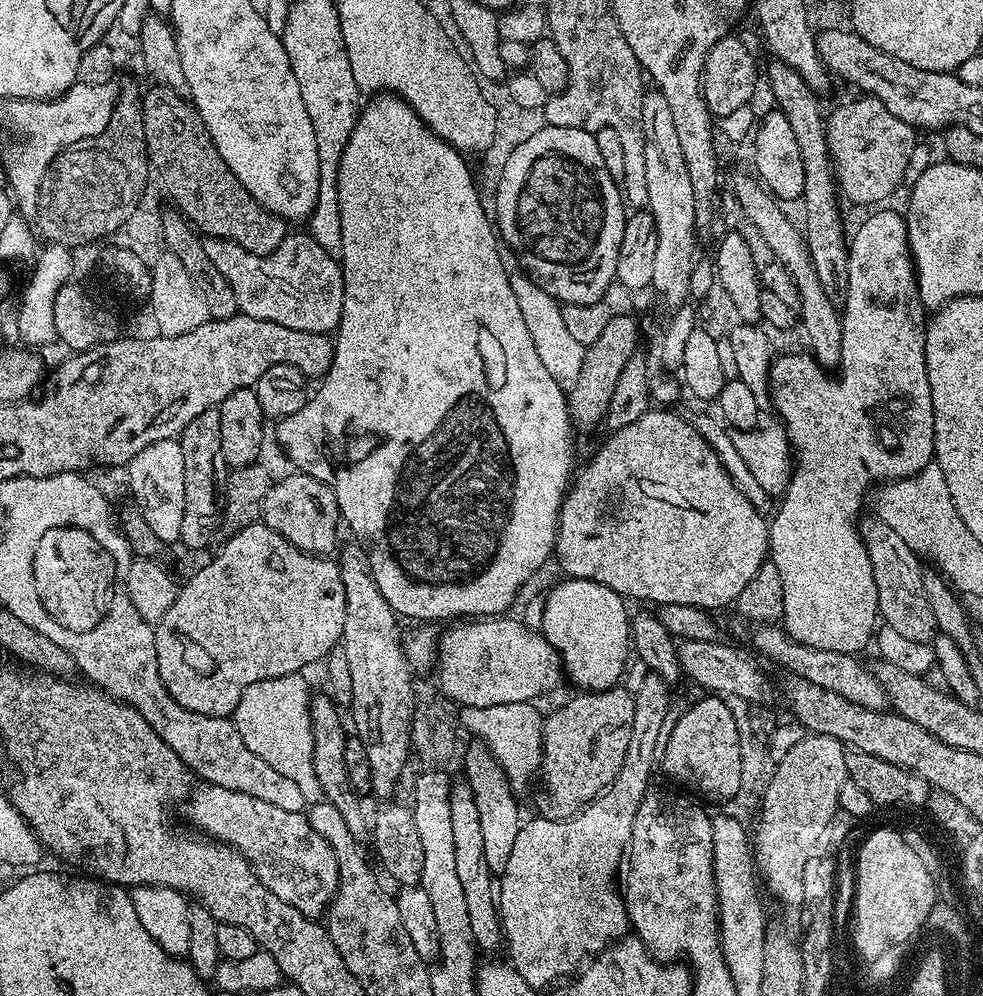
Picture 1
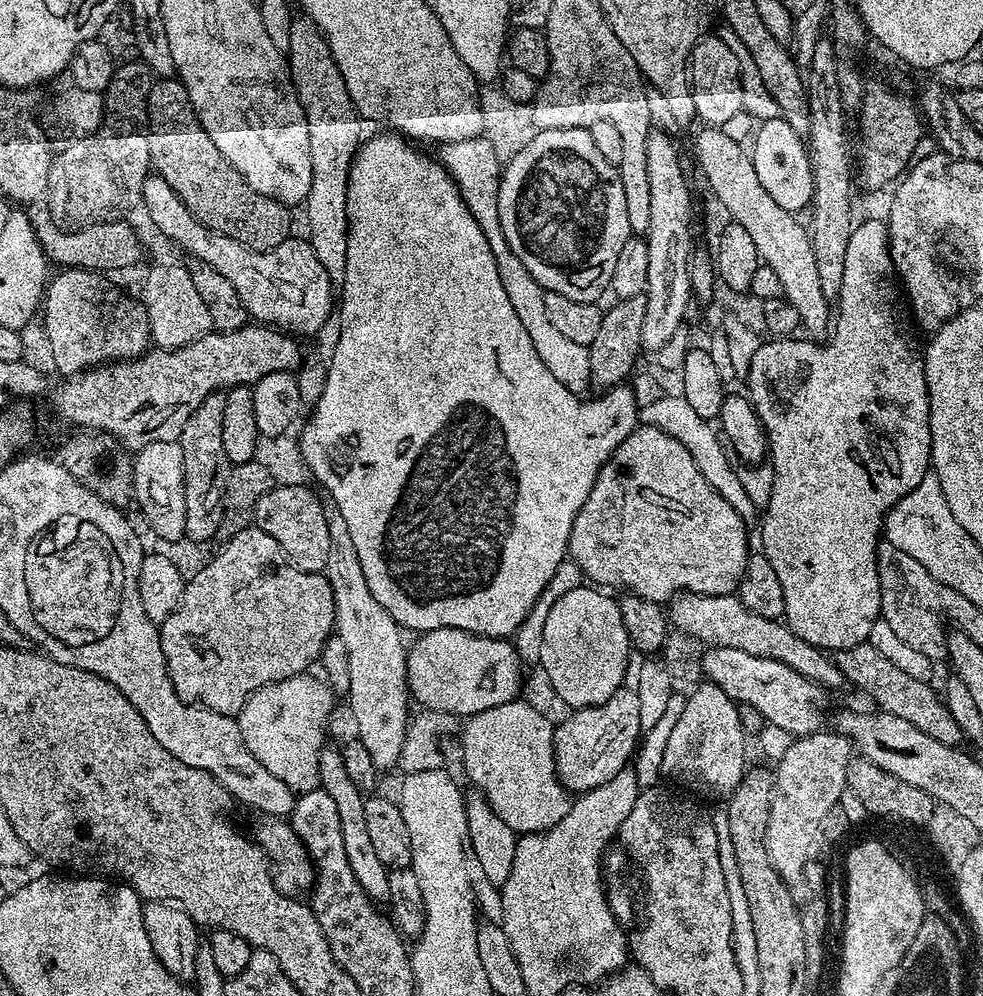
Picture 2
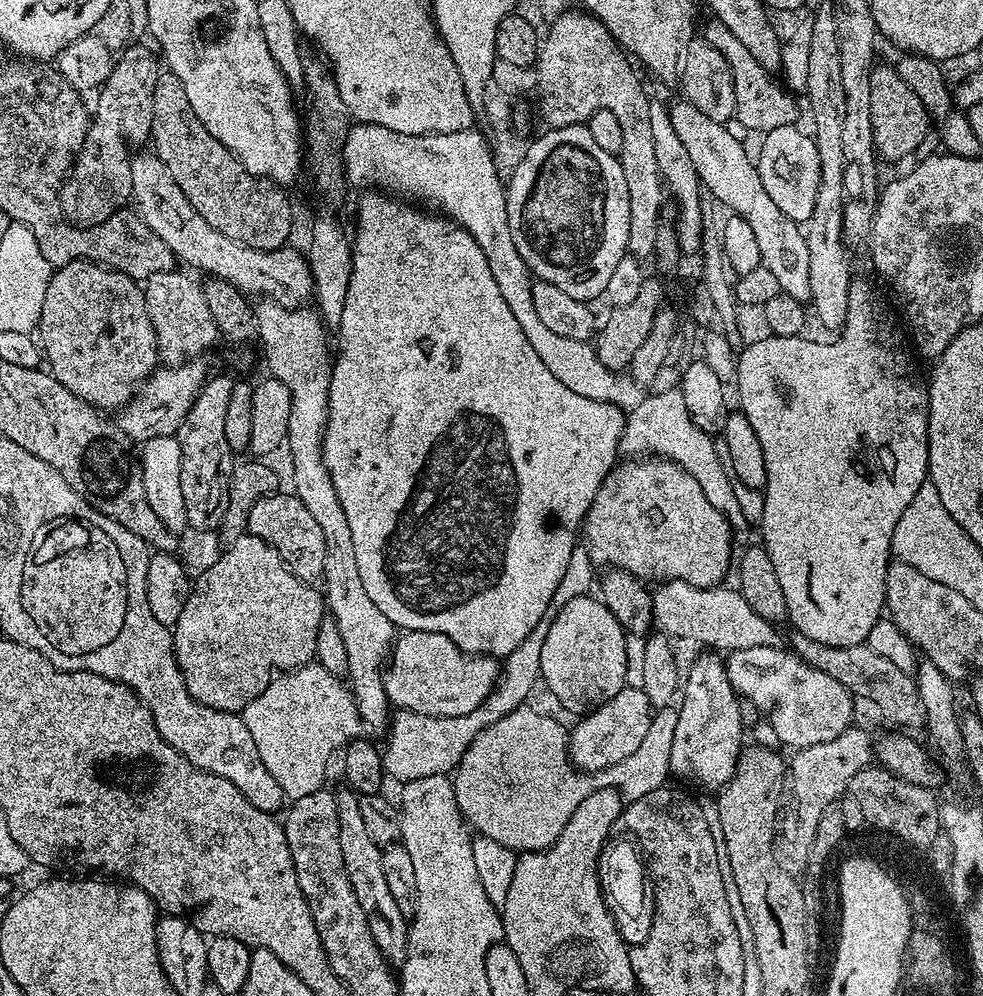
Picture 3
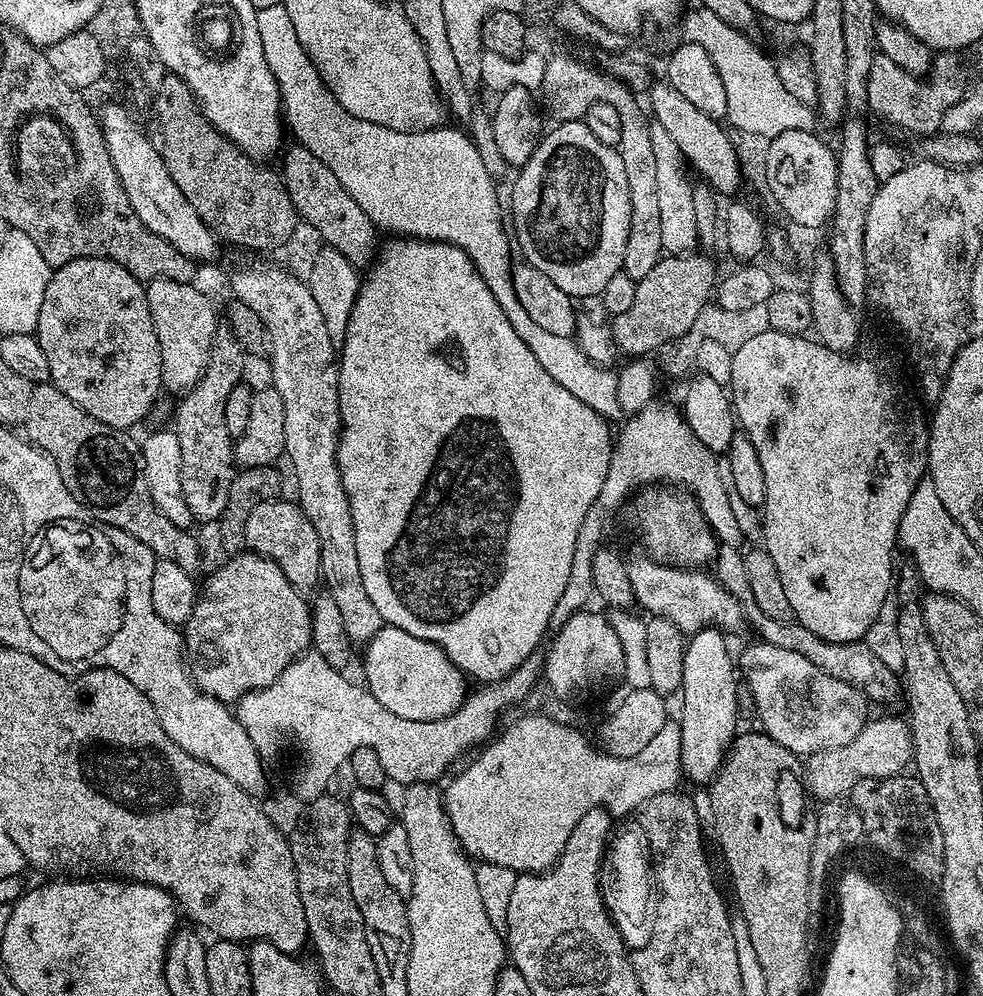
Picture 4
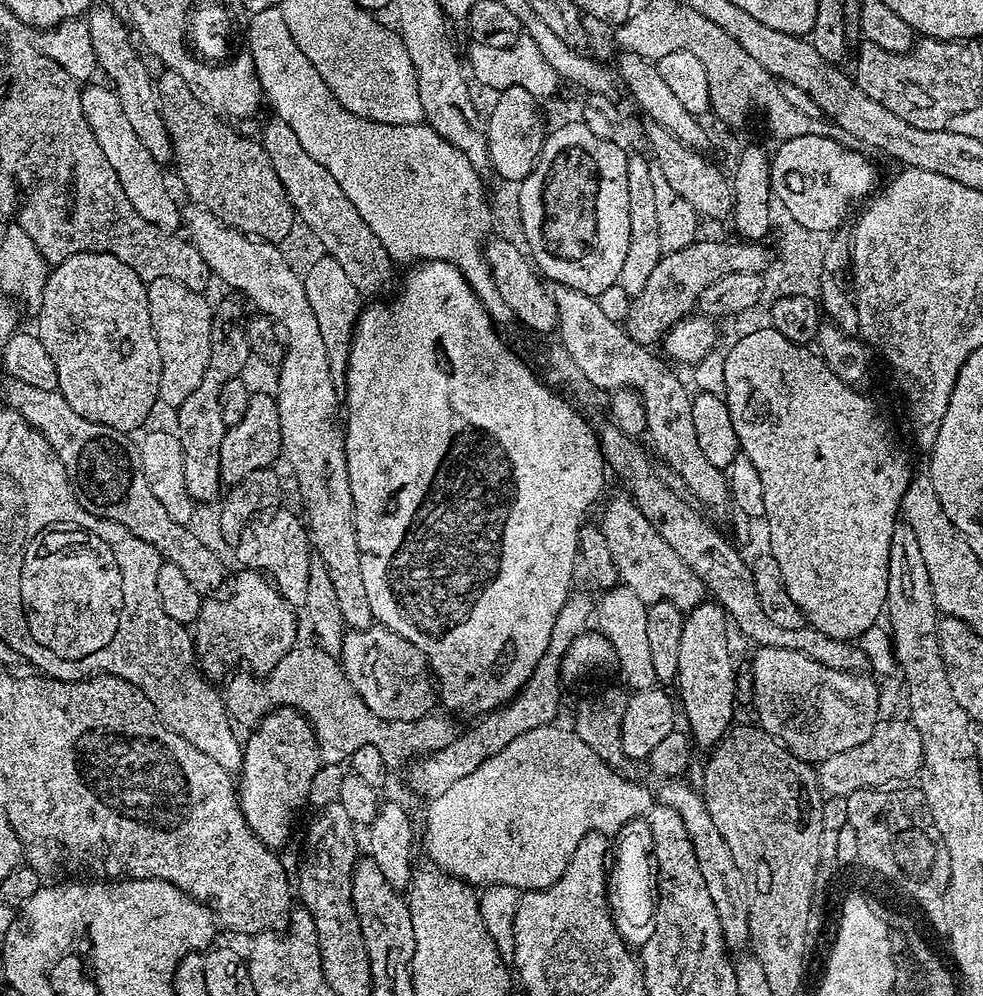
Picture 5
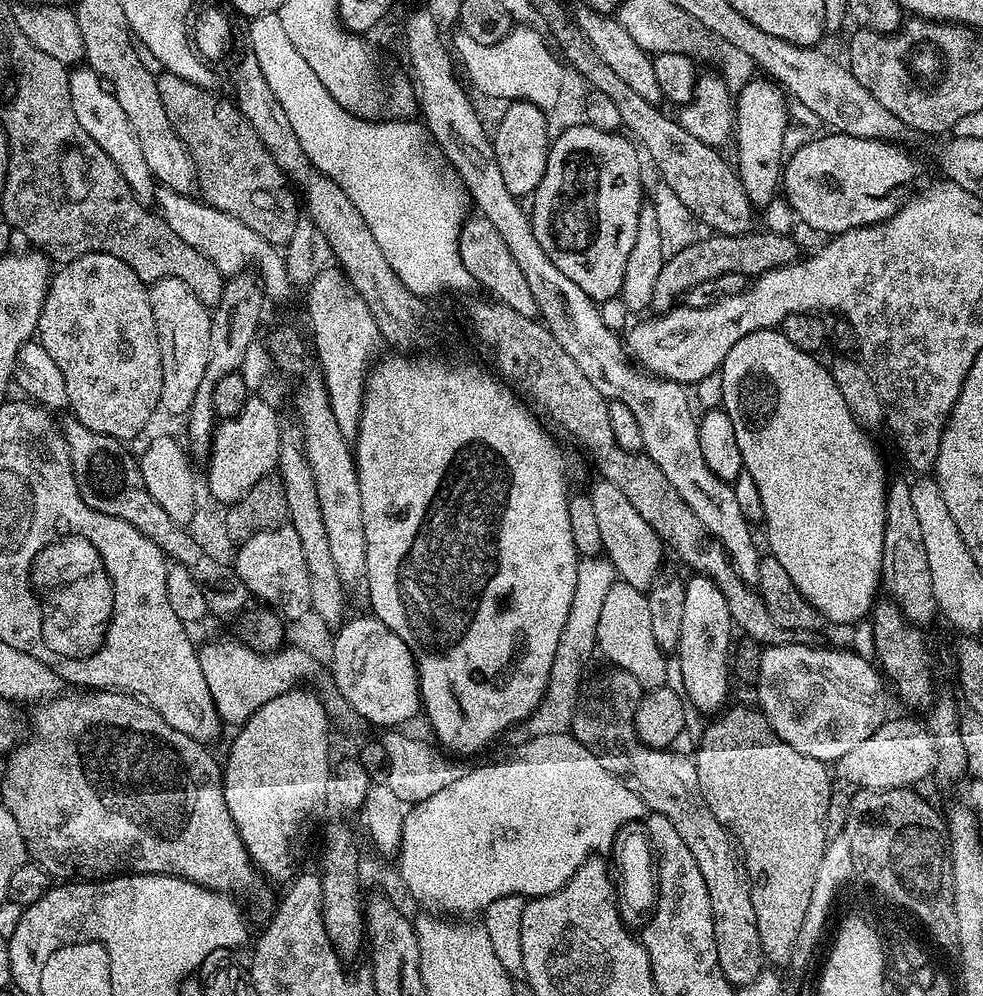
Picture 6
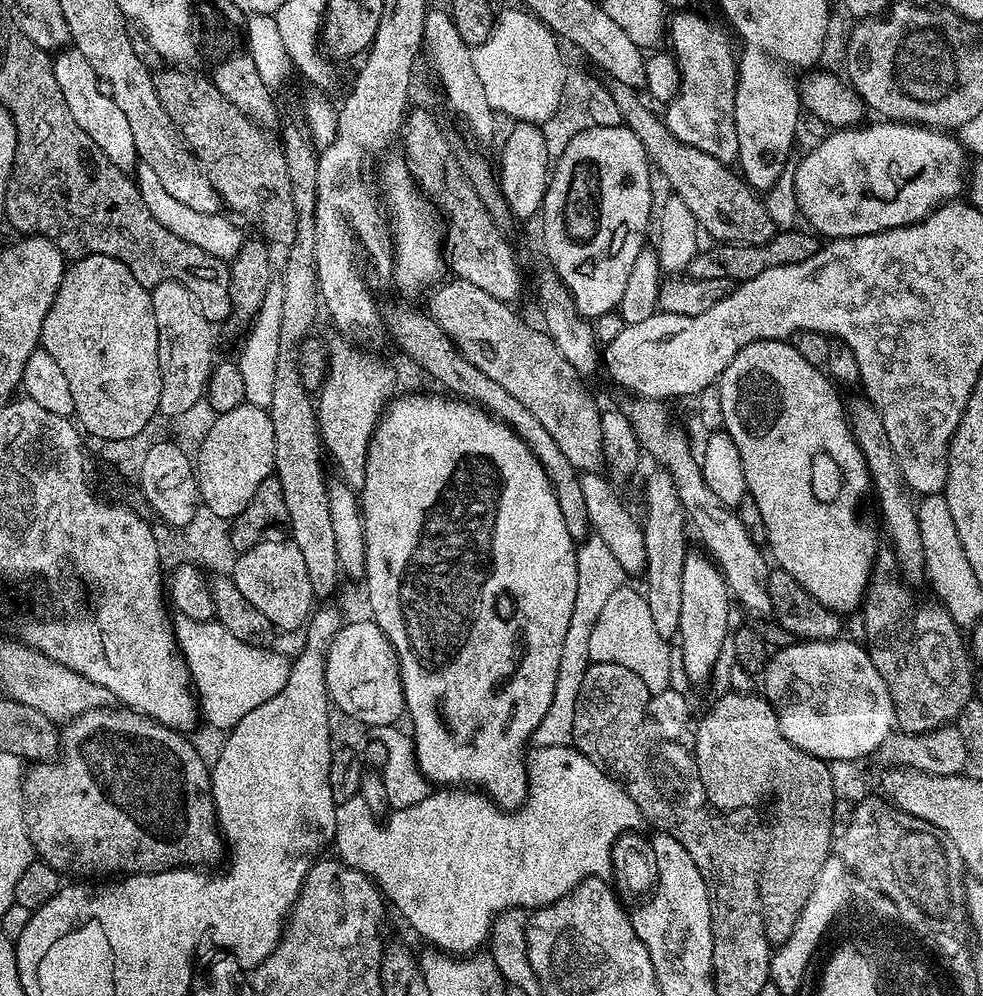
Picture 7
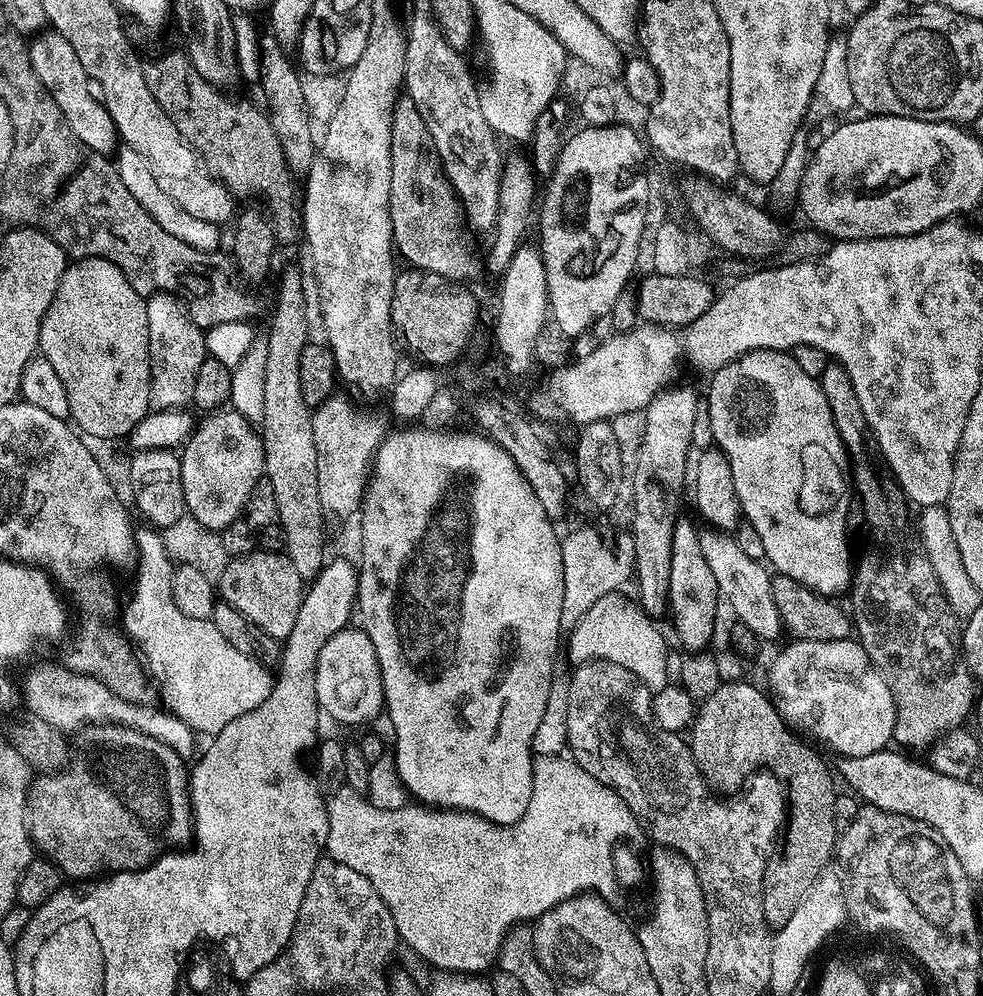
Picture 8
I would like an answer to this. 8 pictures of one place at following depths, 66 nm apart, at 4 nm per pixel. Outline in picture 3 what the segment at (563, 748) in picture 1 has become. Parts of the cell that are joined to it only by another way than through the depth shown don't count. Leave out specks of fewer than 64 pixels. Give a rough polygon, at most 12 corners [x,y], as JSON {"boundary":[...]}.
{"boundary":[[624,687],[575,721],[568,752],[582,772],[634,754],[653,715]]}

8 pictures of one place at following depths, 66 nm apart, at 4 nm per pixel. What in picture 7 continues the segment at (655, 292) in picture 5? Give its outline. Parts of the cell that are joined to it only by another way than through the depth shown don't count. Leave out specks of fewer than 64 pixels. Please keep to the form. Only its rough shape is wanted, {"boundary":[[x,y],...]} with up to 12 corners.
{"boundary":[[777,231],[765,244],[717,243],[686,272],[743,282],[806,262],[821,247],[811,231]]}

